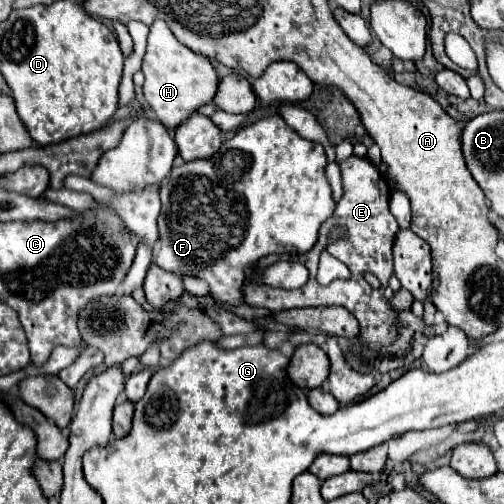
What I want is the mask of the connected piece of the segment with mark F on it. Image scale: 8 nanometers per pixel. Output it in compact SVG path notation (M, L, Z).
M278 114L260 118L258 122L236 130L236 134L226 140L216 154L172 168L168 180L160 184L160 248L154 264L182 278L202 278L208 282L212 298L228 302L232 306L240 306L240 288L246 280L244 272L248 268L252 268L262 256L268 254L306 254L318 240L322 222L326 222L326 218L334 214L336 202L324 178L324 166L324 146L302 138Z

